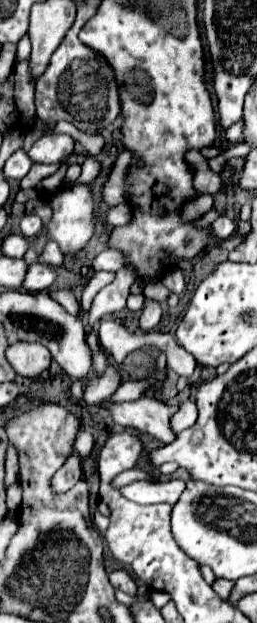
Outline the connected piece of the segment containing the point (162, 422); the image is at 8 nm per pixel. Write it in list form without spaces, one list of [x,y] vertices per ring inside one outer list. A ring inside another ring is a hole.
[[[140,397],[138,401],[130,403],[116,403],[106,405],[112,413],[112,419],[120,427],[138,429],[144,433],[150,433],[162,443],[172,443],[176,439],[176,433],[172,431],[170,419],[176,413],[178,406],[164,405],[158,397]]]

